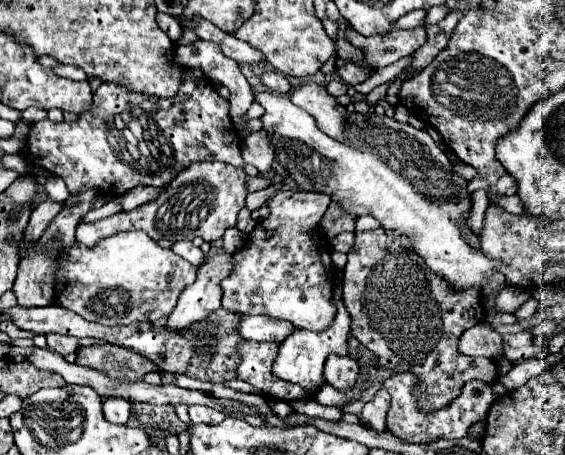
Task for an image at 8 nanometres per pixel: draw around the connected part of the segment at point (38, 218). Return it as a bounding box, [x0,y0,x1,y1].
[26,200,62,242]

